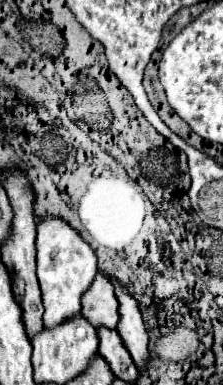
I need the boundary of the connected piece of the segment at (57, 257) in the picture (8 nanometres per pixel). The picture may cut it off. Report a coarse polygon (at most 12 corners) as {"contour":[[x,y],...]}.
{"contour":[[59,217],[37,225],[43,325],[81,313],[97,257]]}

